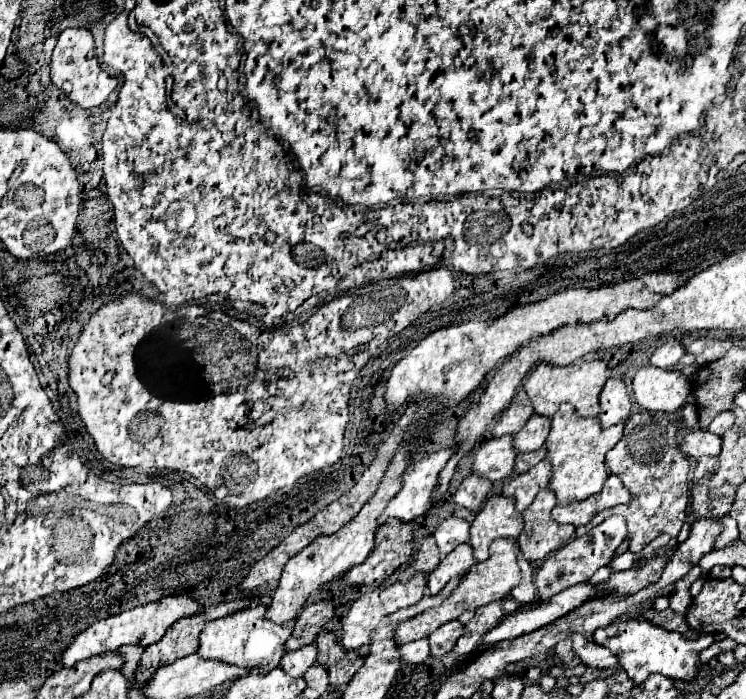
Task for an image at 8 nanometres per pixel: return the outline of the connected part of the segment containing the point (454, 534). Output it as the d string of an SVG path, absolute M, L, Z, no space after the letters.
M456 516L446 518L446 520L434 530L434 534L432 534L434 540L436 540L436 544L438 544L438 548L440 548L440 554L446 556L446 554L448 554L452 548L456 548L458 544L468 542L468 538L470 538L468 528L470 528L470 524L468 524L466 520L462 520L462 518L456 518Z

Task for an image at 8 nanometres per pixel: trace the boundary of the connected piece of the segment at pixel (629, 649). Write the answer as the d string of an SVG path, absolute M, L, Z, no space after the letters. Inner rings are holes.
M616 620L606 628L600 628L594 632L594 642L600 646L606 646L614 652L618 658L618 664L626 670L626 674L636 682L644 682L648 674L658 672L666 678L682 678L690 680L694 678L694 666L696 666L696 656L712 646L716 640L712 634L700 634L696 640L684 640L682 634L678 632L668 632L662 630L660 626L648 622L648 620Z

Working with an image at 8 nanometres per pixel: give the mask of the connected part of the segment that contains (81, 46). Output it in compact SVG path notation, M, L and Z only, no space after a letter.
M68 28L58 36L58 44L52 54L50 62L52 70L52 82L56 88L60 88L72 102L84 102L88 108L100 106L116 88L116 78L106 74L96 58L94 50L94 38L88 28Z

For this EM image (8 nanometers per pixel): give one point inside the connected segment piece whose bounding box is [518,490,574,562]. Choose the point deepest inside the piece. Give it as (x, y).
(540, 536)

